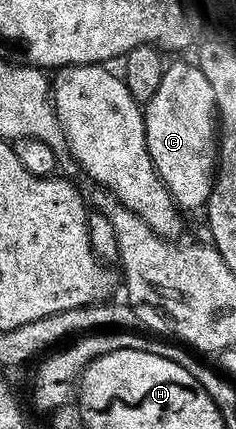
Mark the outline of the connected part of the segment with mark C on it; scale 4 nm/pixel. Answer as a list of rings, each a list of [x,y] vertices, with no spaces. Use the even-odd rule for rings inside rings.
[[[172,63],[144,112],[147,148],[163,184],[182,211],[204,211],[219,173],[219,115],[211,80],[203,76],[200,65]]]

